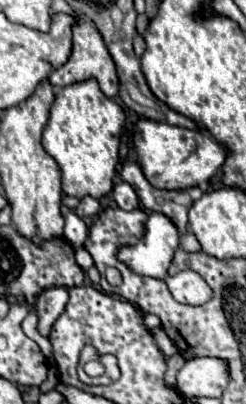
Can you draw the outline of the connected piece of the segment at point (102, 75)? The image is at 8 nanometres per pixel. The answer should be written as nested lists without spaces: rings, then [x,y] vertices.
[[[80,17],[80,23],[72,29],[74,31],[74,47],[72,47],[72,55],[68,59],[68,63],[56,71],[52,71],[50,75],[50,83],[58,85],[58,87],[66,87],[78,81],[88,81],[88,79],[96,79],[102,93],[106,97],[116,97],[120,91],[120,81],[118,81],[118,73],[116,73],[116,65],[112,61],[112,55],[108,53],[104,39],[100,35],[100,31],[96,29],[96,25],[88,19],[88,17]]]

